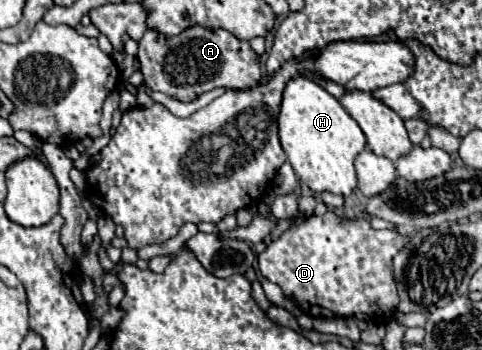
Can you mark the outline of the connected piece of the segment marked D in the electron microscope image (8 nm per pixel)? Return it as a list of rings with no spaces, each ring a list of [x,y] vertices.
[[[329,210],[323,216],[313,214],[303,218],[299,224],[293,224],[277,240],[273,240],[267,250],[257,256],[257,260],[261,274],[275,282],[289,300],[295,300],[295,304],[313,318],[351,318],[355,314],[373,316],[375,306],[375,316],[379,314],[379,322],[383,322],[399,304],[391,260],[405,246],[407,240],[397,232],[397,228],[373,230],[365,218],[343,218]]]

